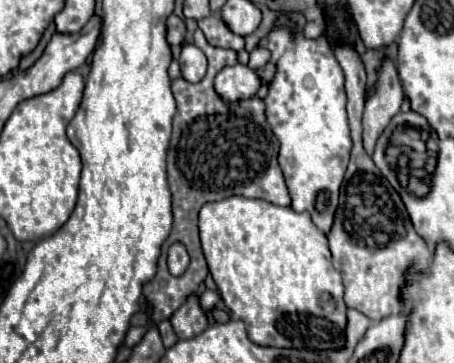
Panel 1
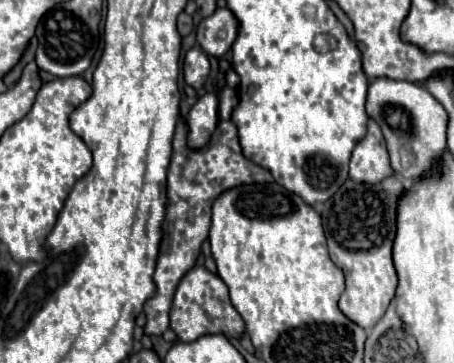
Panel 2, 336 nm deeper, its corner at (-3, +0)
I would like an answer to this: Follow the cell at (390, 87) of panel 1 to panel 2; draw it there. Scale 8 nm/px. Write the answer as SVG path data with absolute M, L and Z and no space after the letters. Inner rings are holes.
M369 119L367 135L353 149L349 177L361 183L379 183L391 173L393 169L389 167L389 155L385 149L385 139L381 135L381 129L373 119Z

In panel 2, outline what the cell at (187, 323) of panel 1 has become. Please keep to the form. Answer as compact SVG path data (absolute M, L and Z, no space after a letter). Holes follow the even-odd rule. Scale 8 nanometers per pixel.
M193 267L179 283L171 307L171 329L177 333L179 341L195 341L205 333L223 333L227 337L239 337L245 327L241 315L235 311L229 299L227 285L205 267Z

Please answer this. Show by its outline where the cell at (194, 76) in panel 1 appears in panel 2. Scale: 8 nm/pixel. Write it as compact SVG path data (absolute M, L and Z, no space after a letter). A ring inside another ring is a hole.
M199 47L189 49L185 55L185 61L183 61L185 83L195 89L201 89L207 75L209 75L209 59L207 59L205 51L201 51Z

